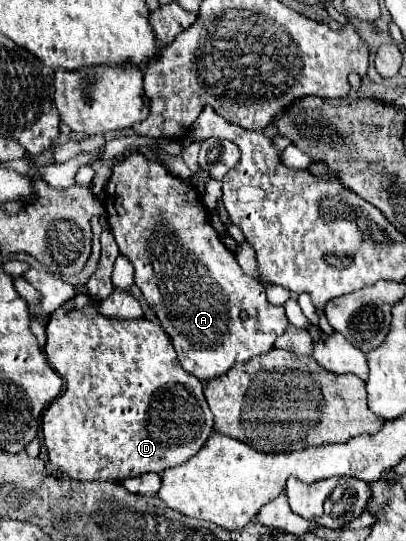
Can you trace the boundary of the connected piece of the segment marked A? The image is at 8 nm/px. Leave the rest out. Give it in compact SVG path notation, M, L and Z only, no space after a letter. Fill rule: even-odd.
M132 154L132 156L126 158L124 162L114 164L112 176L110 176L110 180L108 180L106 188L104 188L104 204L106 204L106 212L108 212L110 232L112 232L116 244L118 244L118 248L120 248L120 254L126 256L126 258L132 262L132 266L134 266L134 284L136 284L136 286L140 288L140 292L144 294L148 306L156 312L156 316L158 316L158 320L160 320L160 326L162 326L164 332L170 336L172 346L174 346L174 350L176 350L176 354L178 354L178 360L180 360L182 368L184 368L188 374L196 376L200 382L208 382L208 380L212 380L212 378L218 378L218 376L226 374L234 364L244 364L244 362L248 362L252 356L266 354L266 352L274 346L274 340L286 332L286 328L288 328L288 318L286 318L286 314L284 314L284 308L272 306L272 304L266 300L266 290L264 290L264 286L262 286L260 282L256 282L252 276L246 276L246 274L242 272L242 268L238 266L234 254L226 250L226 246L220 242L218 234L216 234L214 228L210 226L210 222L208 222L208 212L206 212L206 208L204 208L202 202L200 202L200 194L194 190L194 186L192 186L190 182L184 182L184 180L172 176L162 164L150 162L150 160L146 160L142 154ZM242 310L248 312L248 320L242 320L242 318L240 318L240 312L242 312Z

